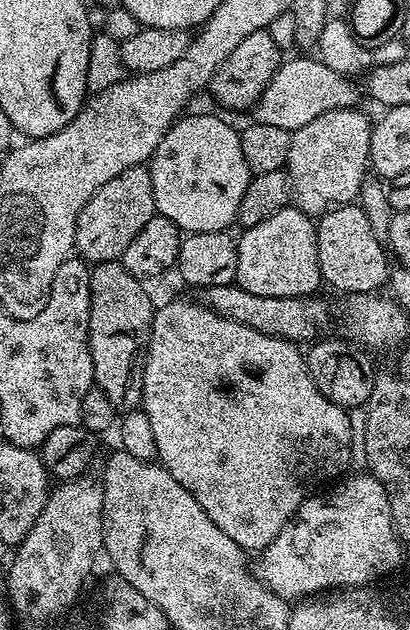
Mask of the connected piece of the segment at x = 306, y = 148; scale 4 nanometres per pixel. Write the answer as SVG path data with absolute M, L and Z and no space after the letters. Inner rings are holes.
M347 109L326 112L291 134L290 152L284 170L298 210L311 217L321 217L335 207L353 204L359 198L362 185L368 179L366 171L370 167L371 130L371 120L366 120L358 109Z

